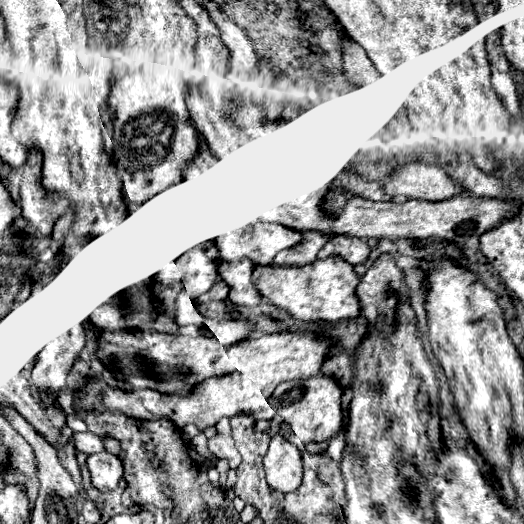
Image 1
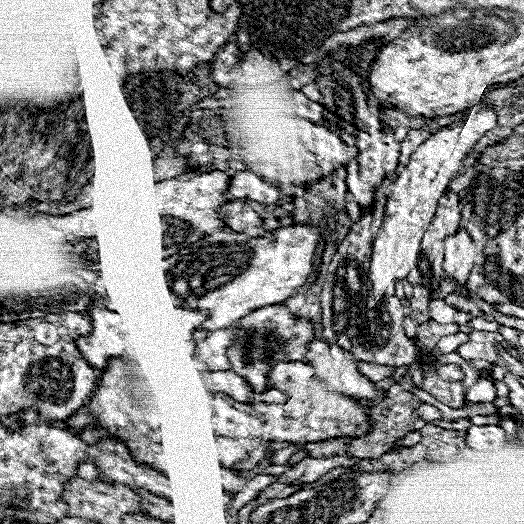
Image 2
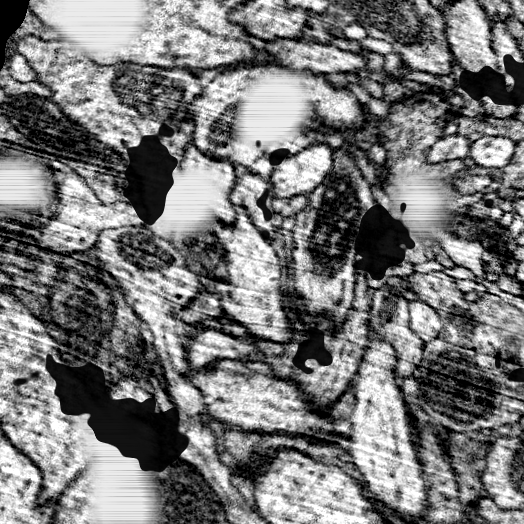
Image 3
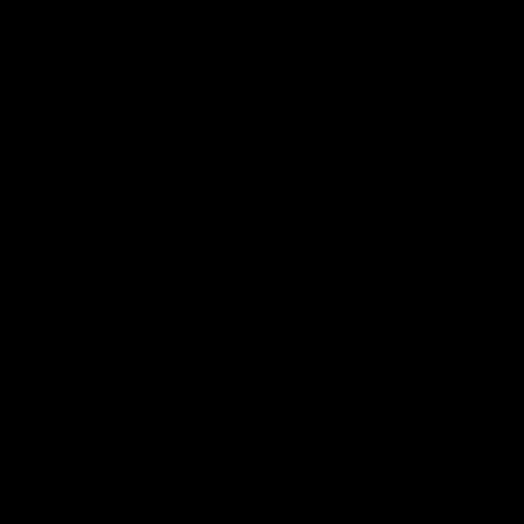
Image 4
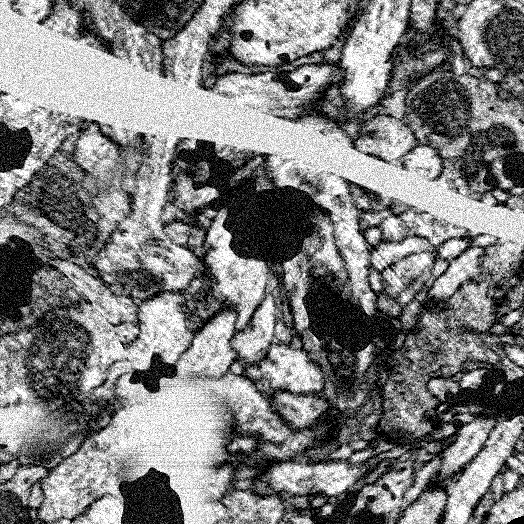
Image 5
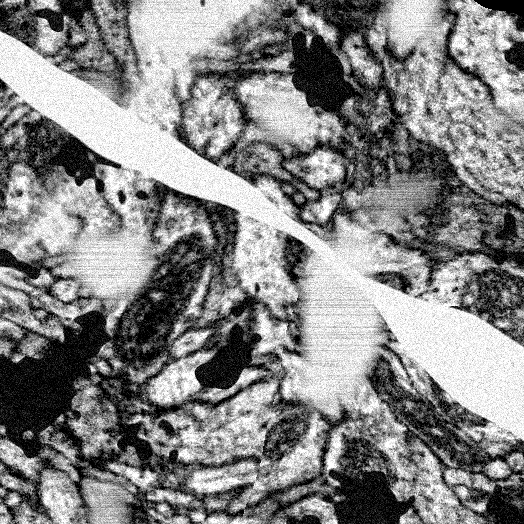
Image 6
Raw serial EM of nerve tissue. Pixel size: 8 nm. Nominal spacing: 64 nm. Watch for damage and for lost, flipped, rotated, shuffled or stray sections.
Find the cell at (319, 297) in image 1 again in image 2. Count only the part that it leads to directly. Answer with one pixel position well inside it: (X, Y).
(226, 273)

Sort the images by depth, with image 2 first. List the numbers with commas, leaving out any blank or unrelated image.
2, 6, 3, 5, 1

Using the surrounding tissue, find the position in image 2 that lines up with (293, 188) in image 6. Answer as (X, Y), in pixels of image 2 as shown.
(288, 215)

